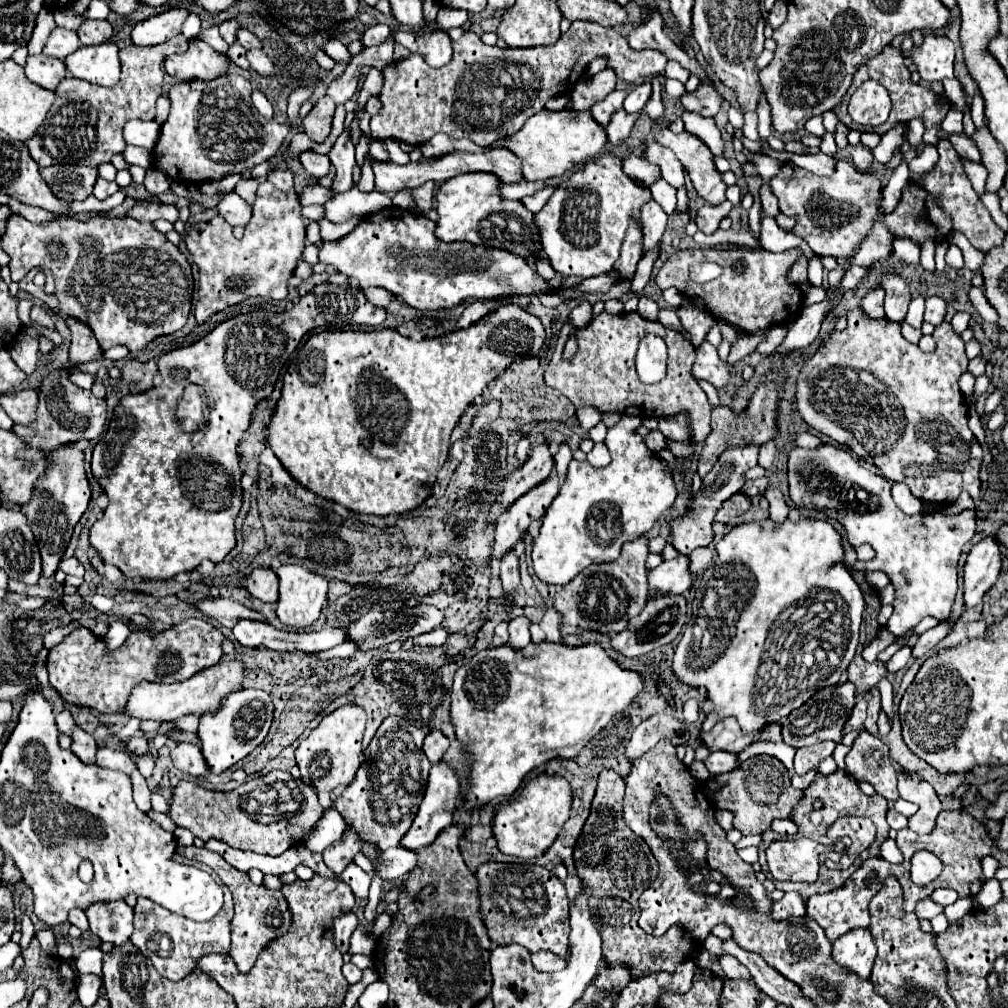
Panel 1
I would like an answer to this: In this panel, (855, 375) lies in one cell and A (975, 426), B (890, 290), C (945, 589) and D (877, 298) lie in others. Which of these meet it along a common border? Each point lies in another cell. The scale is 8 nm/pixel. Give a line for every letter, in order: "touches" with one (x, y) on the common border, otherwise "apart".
A: touches (969, 428)
B: touches (892, 320)
C: touches (852, 453)
D: touches (867, 314)

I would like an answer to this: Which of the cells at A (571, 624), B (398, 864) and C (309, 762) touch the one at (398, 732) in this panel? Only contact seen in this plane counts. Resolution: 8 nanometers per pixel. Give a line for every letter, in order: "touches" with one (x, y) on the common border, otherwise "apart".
A: apart
B: touches (379, 847)
C: touches (357, 769)

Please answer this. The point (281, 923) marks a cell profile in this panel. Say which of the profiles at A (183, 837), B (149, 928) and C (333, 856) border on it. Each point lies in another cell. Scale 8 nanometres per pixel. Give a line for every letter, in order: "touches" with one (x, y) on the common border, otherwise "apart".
A: touches (185, 846)
B: touches (230, 921)
C: apart

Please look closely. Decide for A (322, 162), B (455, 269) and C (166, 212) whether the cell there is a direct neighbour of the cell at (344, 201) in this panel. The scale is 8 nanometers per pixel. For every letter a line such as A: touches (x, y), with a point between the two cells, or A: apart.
A: apart
B: touches (378, 210)
C: apart

